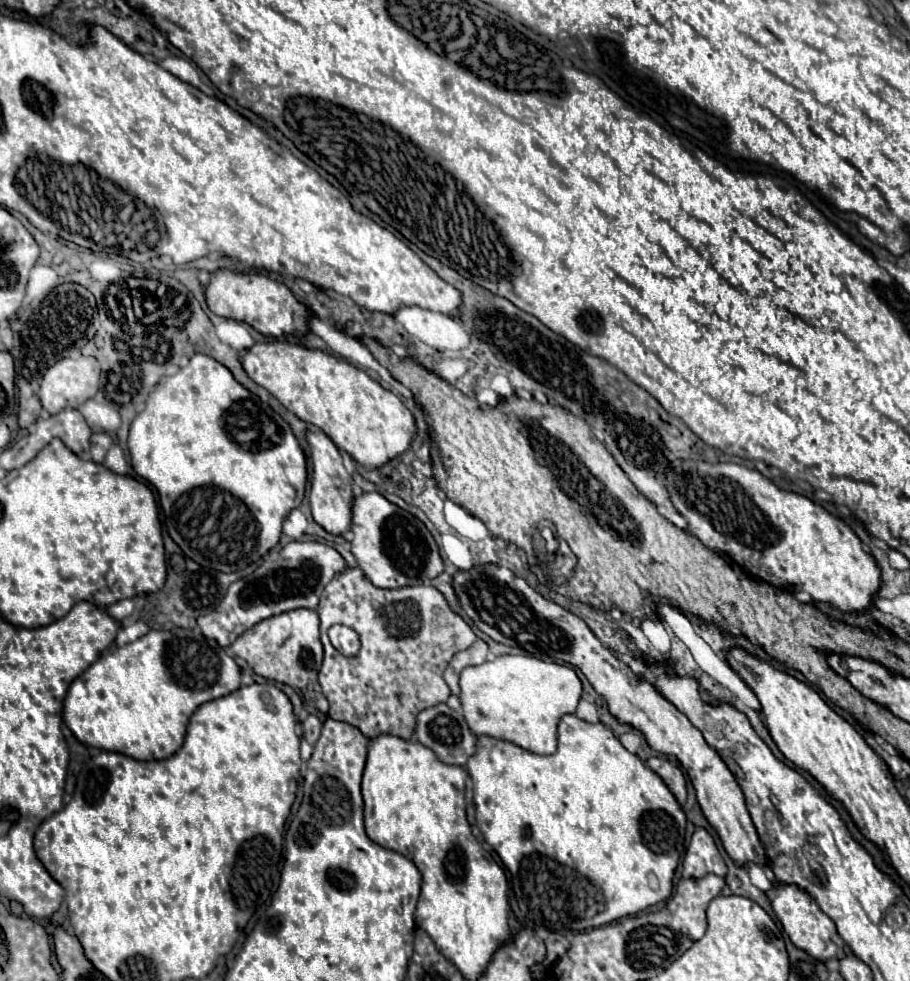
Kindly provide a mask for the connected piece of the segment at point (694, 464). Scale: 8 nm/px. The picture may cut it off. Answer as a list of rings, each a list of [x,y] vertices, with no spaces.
[[[675,460],[673,464],[673,474],[663,482],[669,500],[689,522],[689,532],[707,548],[727,554],[739,566],[745,566],[747,574],[771,586],[801,586],[815,602],[829,602],[847,612],[859,612],[871,606],[881,582],[879,566],[873,556],[861,548],[861,540],[841,518],[833,516],[807,496],[781,490],[761,472],[741,464],[709,464],[705,460]]]

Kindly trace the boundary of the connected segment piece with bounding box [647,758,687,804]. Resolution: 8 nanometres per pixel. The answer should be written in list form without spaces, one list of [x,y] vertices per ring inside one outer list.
[[[649,758],[647,766],[655,774],[661,776],[661,780],[669,786],[669,790],[673,792],[677,802],[685,804],[685,800],[687,800],[687,782],[685,782],[685,776],[683,776],[681,768],[671,764],[667,758]]]

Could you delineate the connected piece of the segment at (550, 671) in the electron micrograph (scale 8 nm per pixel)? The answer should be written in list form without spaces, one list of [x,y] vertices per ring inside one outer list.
[[[497,656],[481,666],[469,666],[459,676],[463,716],[475,736],[491,736],[499,740],[509,740],[535,754],[555,754],[557,750],[557,724],[561,716],[575,714],[581,700],[581,680],[569,666],[559,666],[555,662],[537,660],[533,656]]]

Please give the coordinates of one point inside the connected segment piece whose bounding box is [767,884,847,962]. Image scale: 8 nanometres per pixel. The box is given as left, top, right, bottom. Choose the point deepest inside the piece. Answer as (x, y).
(810, 930)

